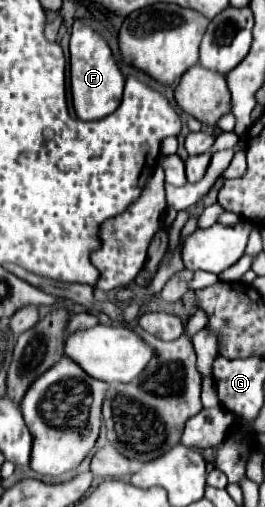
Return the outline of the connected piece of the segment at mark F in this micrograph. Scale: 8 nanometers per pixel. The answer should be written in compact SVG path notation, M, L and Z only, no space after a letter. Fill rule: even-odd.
M75 20L69 42L70 86L73 110L83 121L100 120L115 111L123 96L125 78L114 60L107 42L87 23Z

